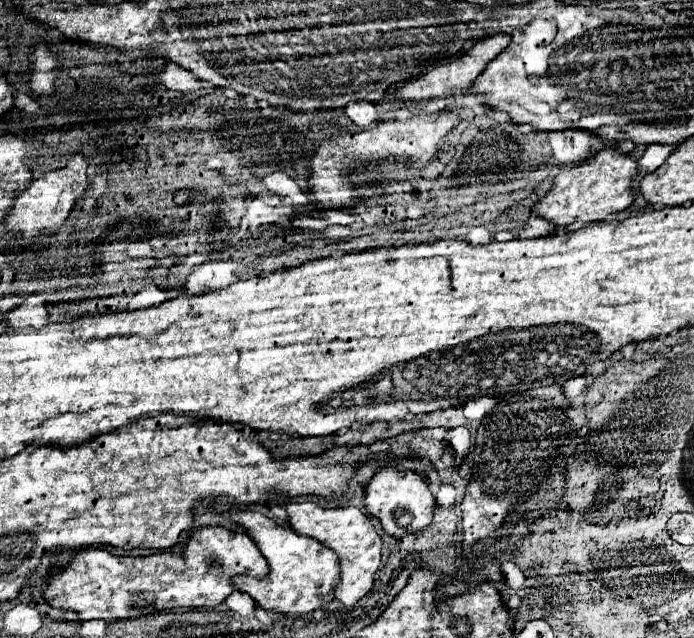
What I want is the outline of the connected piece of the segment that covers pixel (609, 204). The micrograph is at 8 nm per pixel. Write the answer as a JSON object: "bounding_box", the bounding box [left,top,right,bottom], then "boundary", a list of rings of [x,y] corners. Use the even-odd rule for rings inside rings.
{"bounding_box":[532,147,638,227],"boundary":[[[612,147],[598,151],[590,161],[576,169],[564,169],[556,175],[554,185],[548,193],[532,205],[532,215],[538,215],[556,227],[570,227],[572,223],[594,223],[612,221],[616,213],[630,207],[632,197],[632,177],[636,175],[638,163]]]}

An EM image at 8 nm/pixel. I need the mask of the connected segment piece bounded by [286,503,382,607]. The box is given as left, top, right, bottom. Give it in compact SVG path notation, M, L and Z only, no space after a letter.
M288 503L286 511L290 515L290 525L294 531L306 537L314 537L326 547L332 547L332 551L336 551L342 571L340 571L340 583L334 589L334 595L342 605L352 607L366 593L370 593L374 585L374 573L380 567L382 541L376 529L372 527L370 519L358 507L324 509L316 503Z

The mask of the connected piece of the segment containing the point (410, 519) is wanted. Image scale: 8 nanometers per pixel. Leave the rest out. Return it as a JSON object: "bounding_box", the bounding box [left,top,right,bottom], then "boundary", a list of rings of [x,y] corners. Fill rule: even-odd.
{"bounding_box":[366,469,434,539],"boundary":[[[380,469],[366,487],[366,511],[376,519],[380,519],[382,529],[390,537],[402,539],[404,535],[422,531],[432,523],[434,495],[430,493],[426,481],[414,471]]]}

